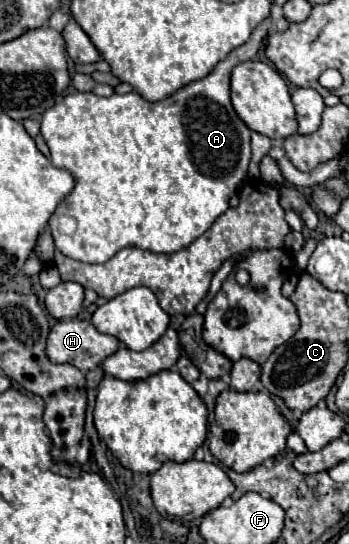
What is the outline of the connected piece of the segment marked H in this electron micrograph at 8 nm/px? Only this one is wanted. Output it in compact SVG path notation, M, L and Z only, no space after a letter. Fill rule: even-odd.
M80 319L58 321L48 335L48 357L54 363L72 363L80 371L96 369L120 347L112 335L100 333L92 323Z

